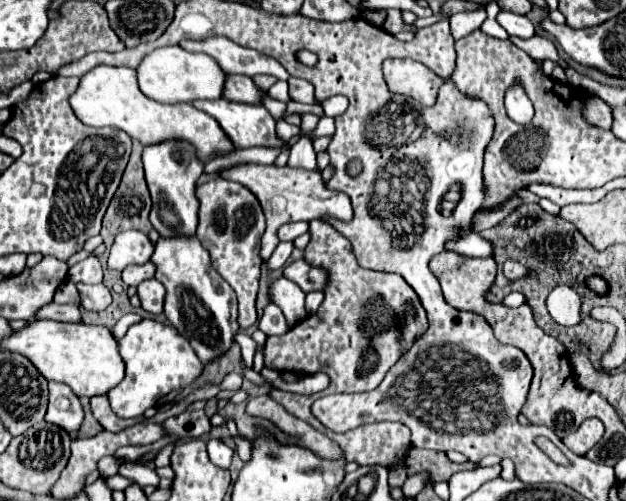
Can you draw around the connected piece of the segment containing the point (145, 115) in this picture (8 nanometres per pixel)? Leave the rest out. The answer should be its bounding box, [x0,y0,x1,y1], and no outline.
[69,64,233,162]

